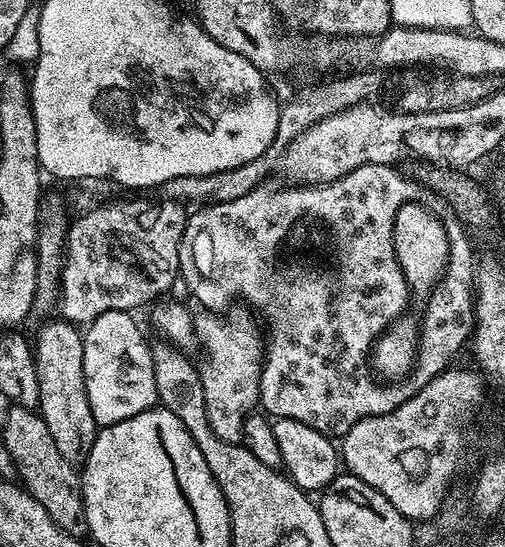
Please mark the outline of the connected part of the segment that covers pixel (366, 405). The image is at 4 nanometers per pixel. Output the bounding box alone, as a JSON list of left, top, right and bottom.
[180,165,437,439]

